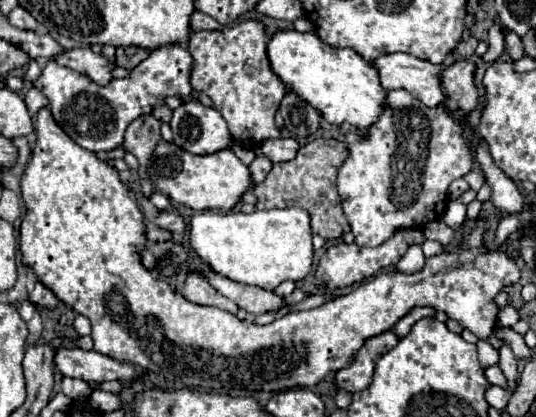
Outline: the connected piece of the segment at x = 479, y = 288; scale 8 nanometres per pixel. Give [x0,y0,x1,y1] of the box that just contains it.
[20,108,520,394]

